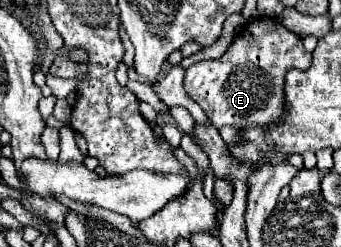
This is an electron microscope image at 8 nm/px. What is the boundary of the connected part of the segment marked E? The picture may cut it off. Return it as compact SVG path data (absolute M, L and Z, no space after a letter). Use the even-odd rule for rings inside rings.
M258 18L258 28L246 24L222 58L192 64L186 70L184 88L216 128L226 124L234 128L276 126L286 114L282 90L288 68L304 70L310 60L298 34L286 30L276 18Z

